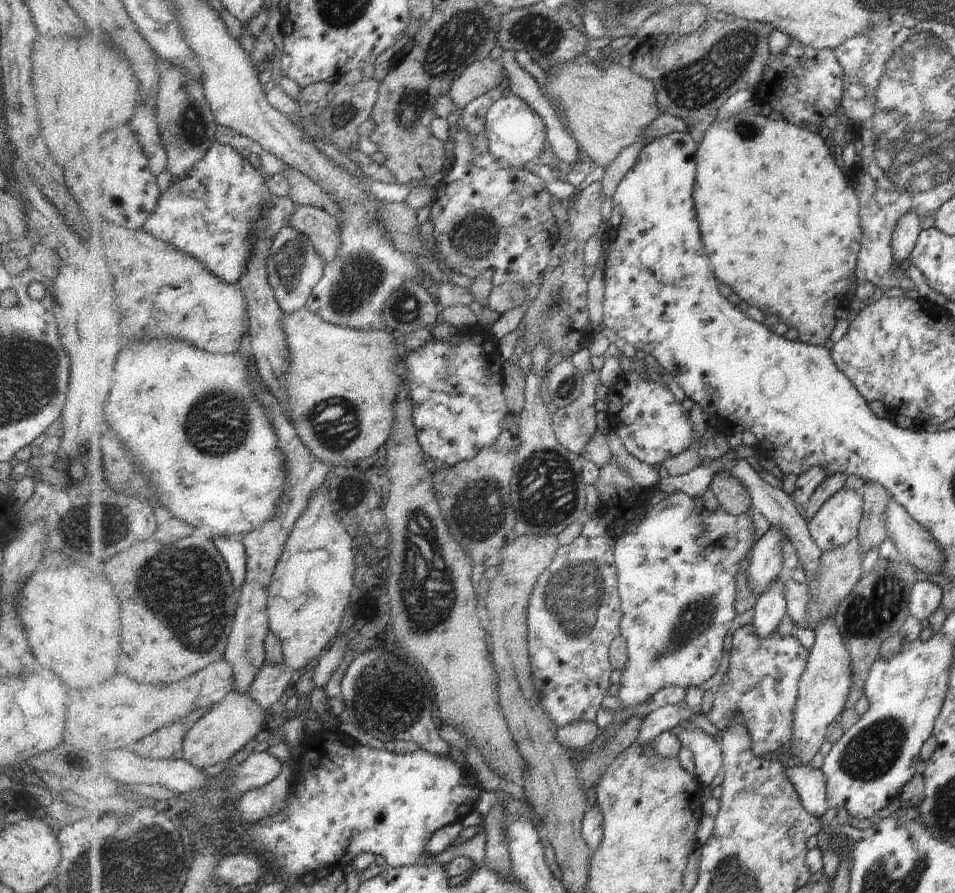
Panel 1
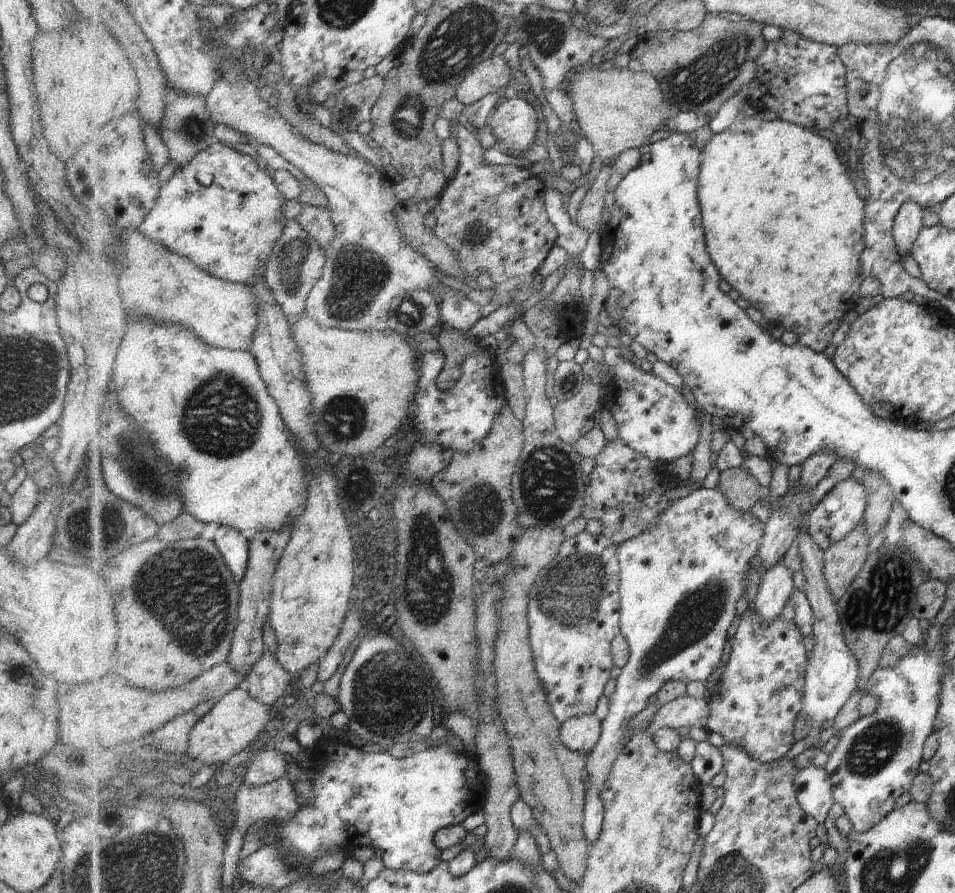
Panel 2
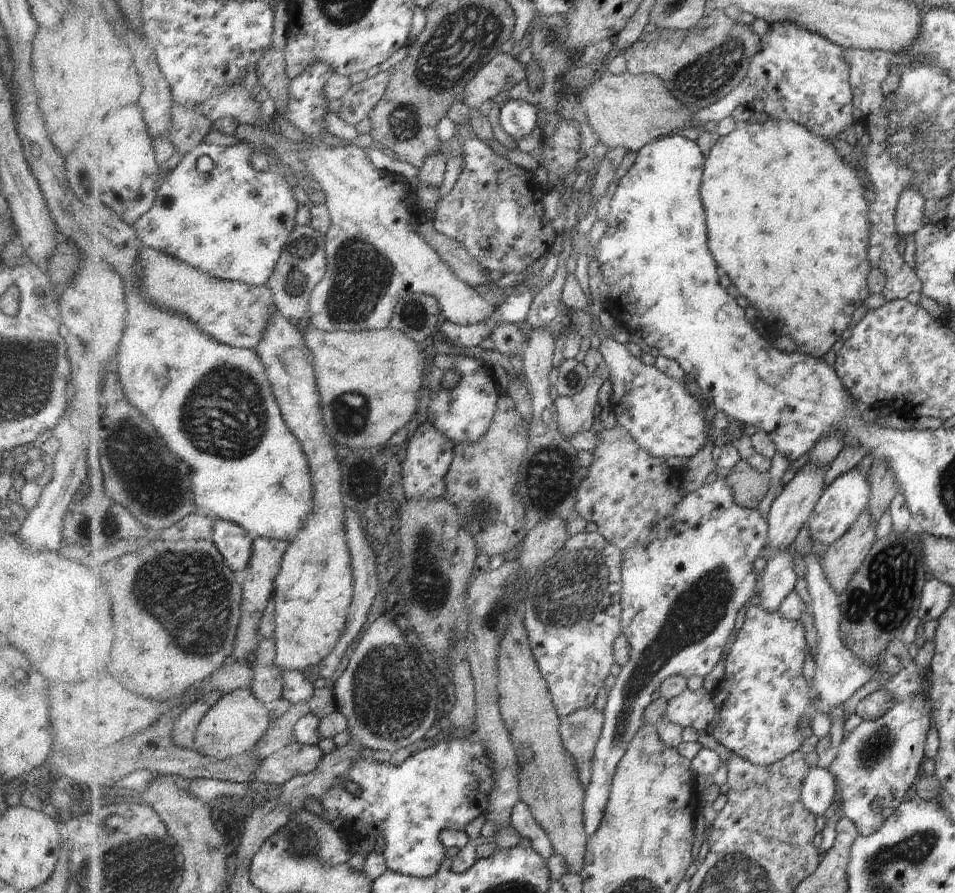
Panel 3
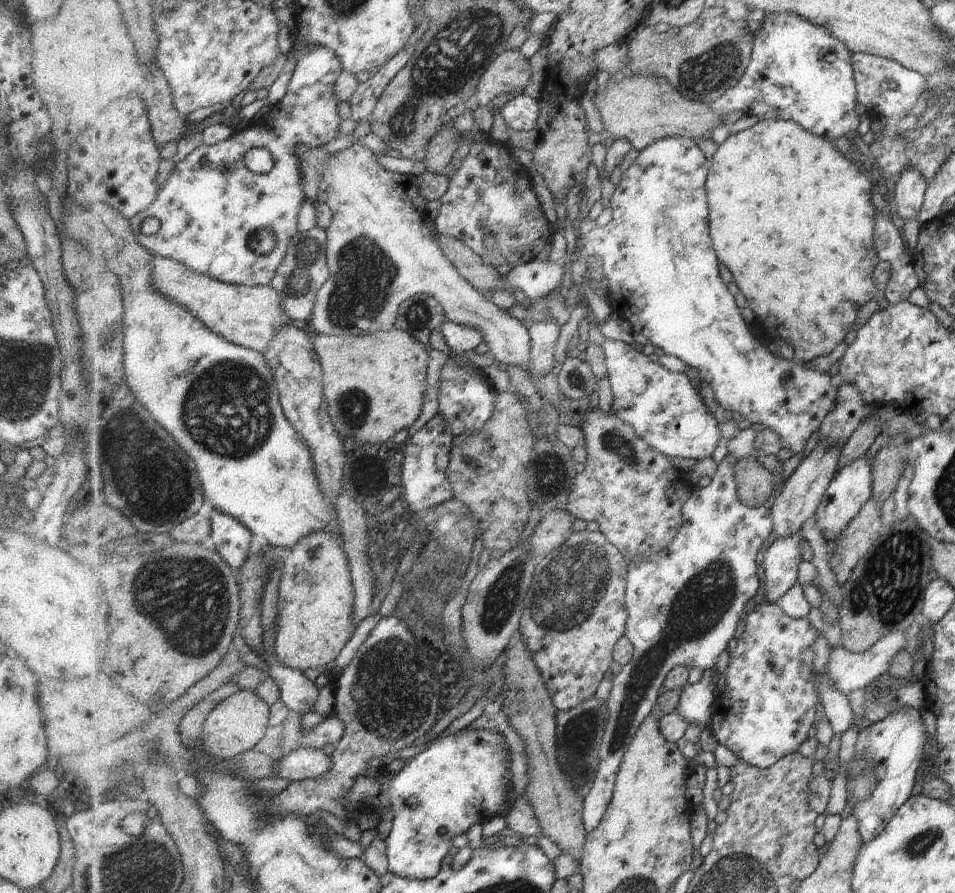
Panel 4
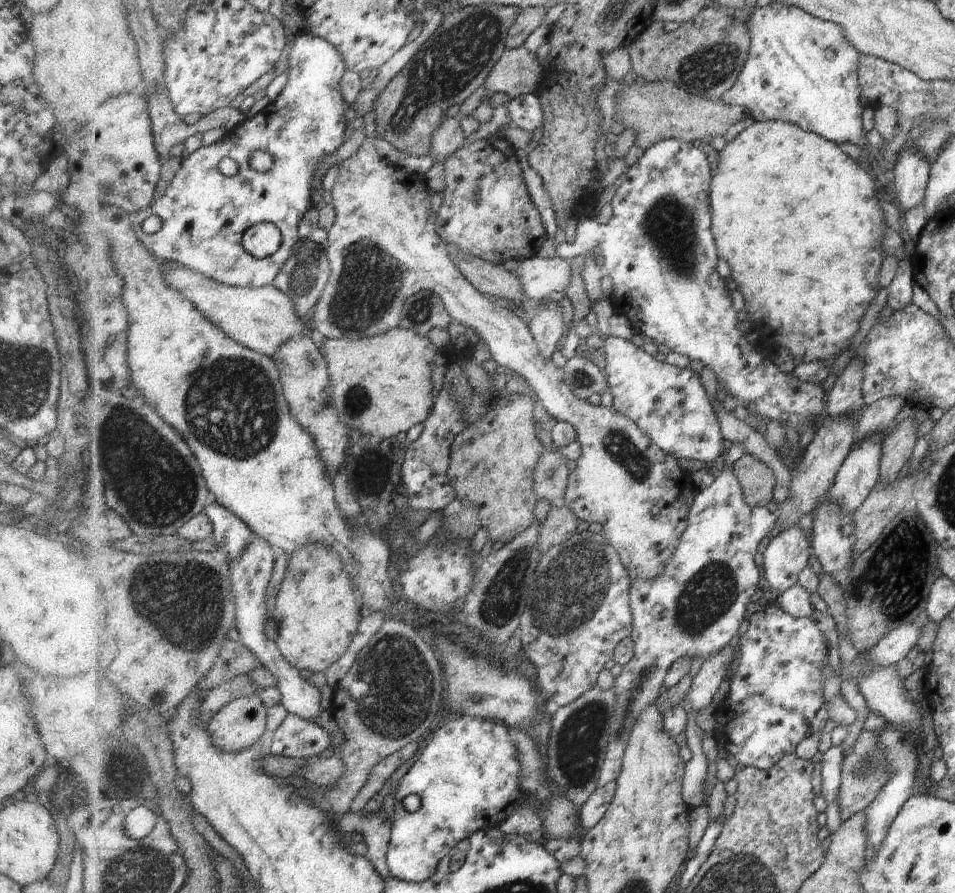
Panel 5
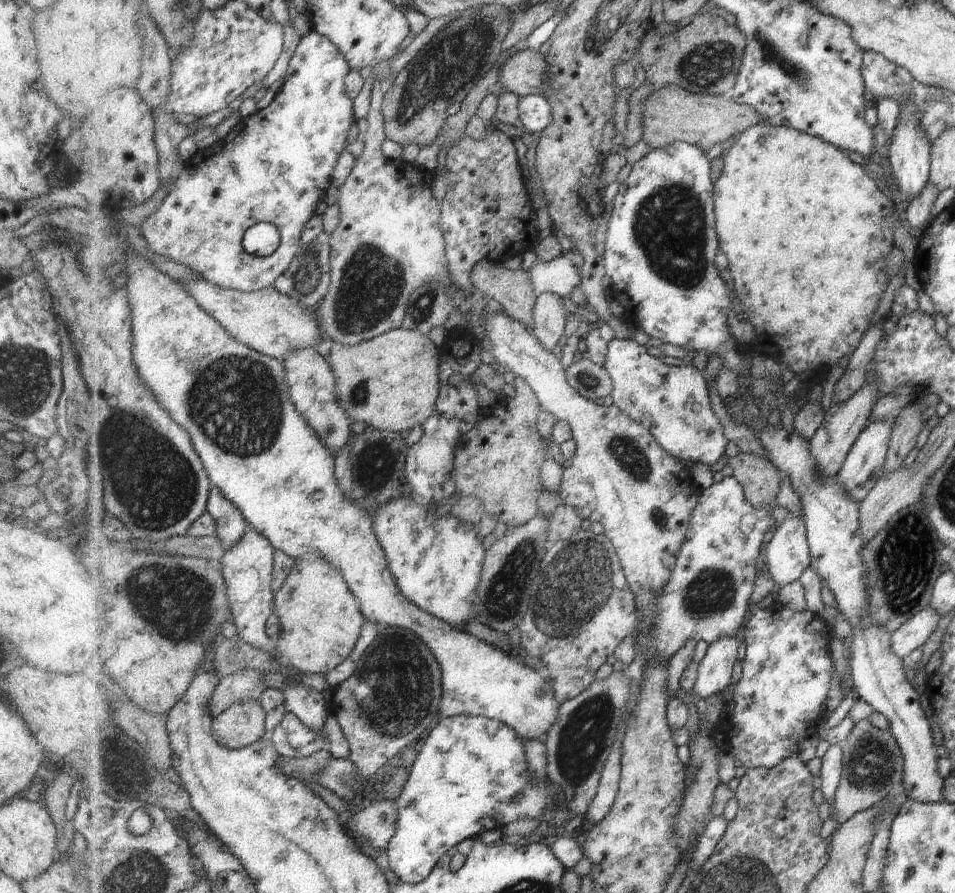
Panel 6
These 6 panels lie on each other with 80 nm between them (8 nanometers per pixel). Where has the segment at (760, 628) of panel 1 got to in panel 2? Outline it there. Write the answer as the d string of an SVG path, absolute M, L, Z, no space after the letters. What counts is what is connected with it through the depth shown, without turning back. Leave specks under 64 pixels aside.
M783 562L762 574L754 606L766 625L781 617L794 590L793 572Z

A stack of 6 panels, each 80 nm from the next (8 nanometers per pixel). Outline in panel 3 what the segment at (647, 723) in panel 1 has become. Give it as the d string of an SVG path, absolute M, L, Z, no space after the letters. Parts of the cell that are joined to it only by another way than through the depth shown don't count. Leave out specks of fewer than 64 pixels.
M703 687L695 690L687 689L670 700L663 719L672 720L685 728L689 726L696 731L707 732L717 714L712 696L713 693L707 692Z

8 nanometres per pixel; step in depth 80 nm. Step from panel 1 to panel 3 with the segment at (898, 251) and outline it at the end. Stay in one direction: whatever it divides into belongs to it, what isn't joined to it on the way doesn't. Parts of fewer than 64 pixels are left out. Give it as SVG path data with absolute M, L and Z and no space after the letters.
M909 187L900 192L896 204L896 227L903 240L905 235L913 235L922 225L923 203L924 200L916 188Z

